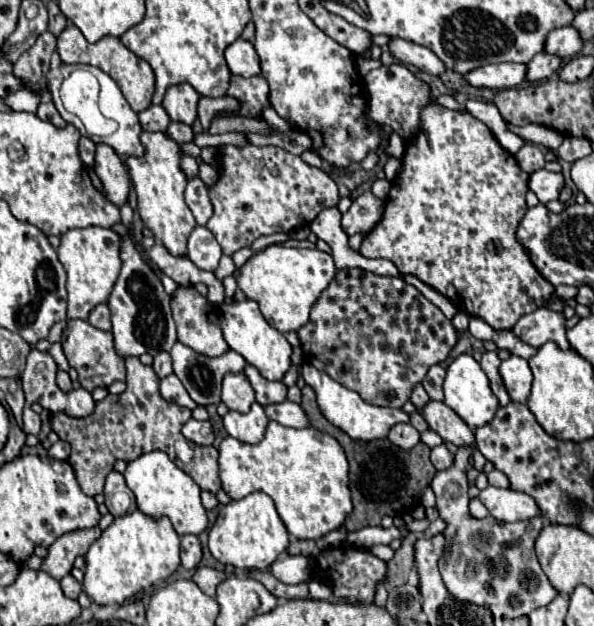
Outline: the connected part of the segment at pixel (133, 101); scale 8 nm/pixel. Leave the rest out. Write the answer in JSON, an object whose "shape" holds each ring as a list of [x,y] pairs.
{"shape":[[[67,25],[67,29],[57,37],[57,51],[63,63],[87,63],[103,69],[123,91],[127,103],[135,113],[145,111],[151,105],[151,97],[155,91],[155,75],[147,61],[133,55],[117,37],[103,37],[97,43],[89,43],[83,33],[75,25]]]}

